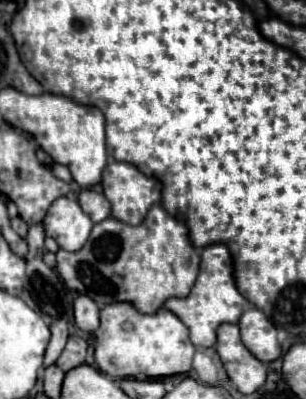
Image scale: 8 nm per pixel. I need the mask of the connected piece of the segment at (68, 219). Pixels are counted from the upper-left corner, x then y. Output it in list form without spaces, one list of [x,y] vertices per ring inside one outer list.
[[[64,196],[51,203],[41,225],[45,235],[53,237],[61,249],[79,251],[89,239],[93,221],[83,213],[76,199]]]

